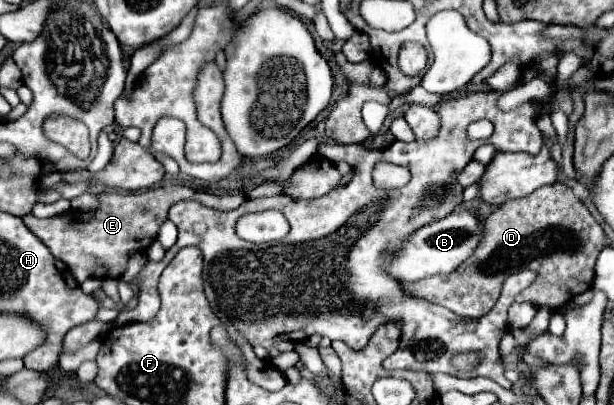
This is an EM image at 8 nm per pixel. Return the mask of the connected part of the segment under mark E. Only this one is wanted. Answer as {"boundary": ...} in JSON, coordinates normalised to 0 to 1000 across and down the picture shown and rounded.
{"boundary":[[[270,454],[261,464],[248,464],[231,479],[215,474],[166,474],[160,479],[156,519],[111,519],[98,533],[85,538],[59,538],[55,528],[39,533],[39,553],[81,612],[88,637],[111,652],[121,686],[134,701],[143,686],[186,686],[192,691],[205,647],[215,627],[235,622],[256,588],[257,563],[274,541],[274,519],[293,494],[319,494],[349,519],[381,519],[397,489],[394,484],[349,484],[336,474],[316,474],[313,464]]]}

